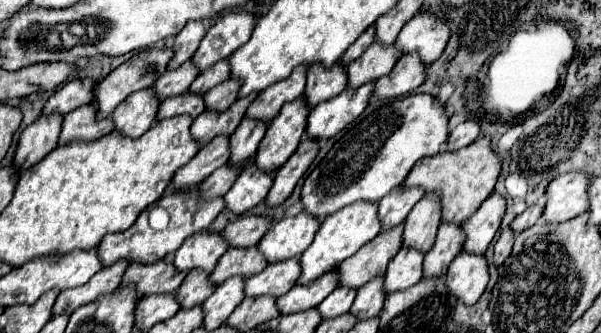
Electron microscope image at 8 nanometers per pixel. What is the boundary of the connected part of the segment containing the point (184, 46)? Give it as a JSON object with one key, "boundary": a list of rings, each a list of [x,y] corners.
{"boundary":[[[187,22],[185,28],[175,36],[175,56],[171,58],[167,68],[179,68],[183,62],[187,62],[195,50],[199,48],[199,42],[207,34],[205,22]]]}

